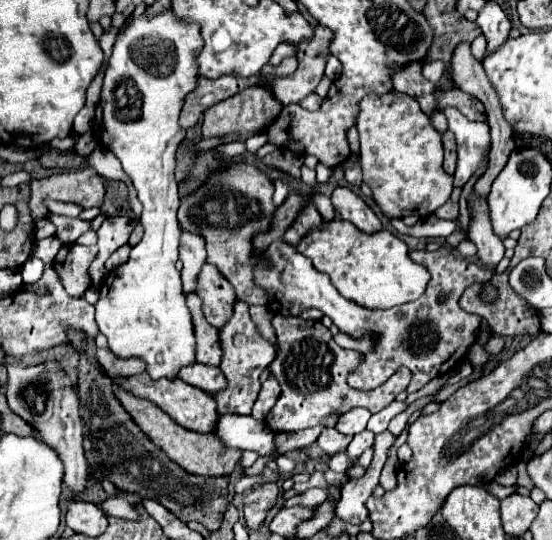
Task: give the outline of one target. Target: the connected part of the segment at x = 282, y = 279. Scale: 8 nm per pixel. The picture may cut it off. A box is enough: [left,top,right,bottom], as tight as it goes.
[255,240,495,392]

